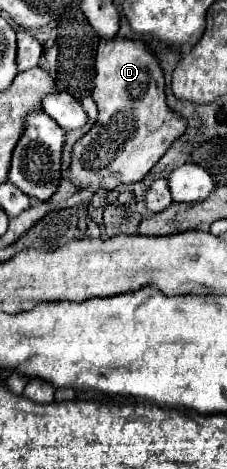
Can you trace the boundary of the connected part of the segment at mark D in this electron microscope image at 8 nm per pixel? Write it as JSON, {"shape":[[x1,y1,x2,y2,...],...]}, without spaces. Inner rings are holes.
{"shape":[[114,37,110,41,100,41,98,55,96,55,96,75,94,75,94,89,92,97,98,107,98,119,92,125,92,129,74,143,72,147,72,159,68,169,68,179,78,189,114,189,124,183,136,183,142,181,142,177,156,165,156,161,166,153,166,149,178,139,186,125,184,119,172,113,166,105,164,95,164,75,162,69,150,51,146,51,146,45,132,39,120,39]]}

